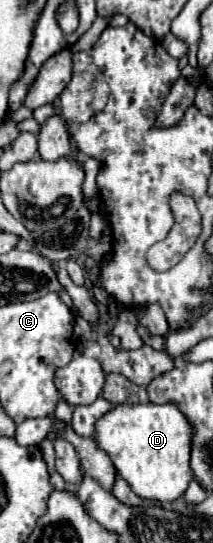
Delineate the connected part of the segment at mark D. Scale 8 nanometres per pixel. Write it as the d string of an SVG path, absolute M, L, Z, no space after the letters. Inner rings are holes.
M171 403L117 405L95 423L95 441L97 447L111 457L119 477L123 477L141 499L159 503L175 501L193 479L189 469L191 425Z

